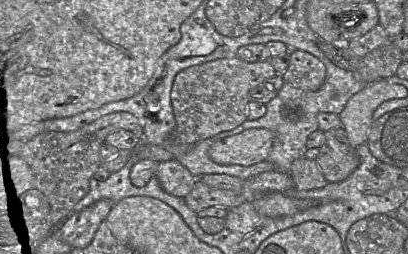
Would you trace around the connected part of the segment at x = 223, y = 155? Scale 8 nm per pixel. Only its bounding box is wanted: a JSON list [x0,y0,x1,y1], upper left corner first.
[208,128,274,166]

